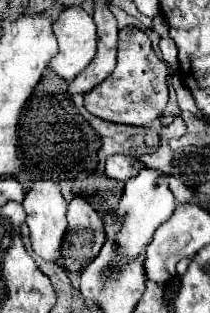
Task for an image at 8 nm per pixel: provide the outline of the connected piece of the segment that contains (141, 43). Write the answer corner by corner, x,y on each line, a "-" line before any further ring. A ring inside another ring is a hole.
126,27
118,35
118,63
108,79
104,79
94,91
84,95
86,109
110,123
122,125
138,125
146,127
150,121
164,113
168,103
168,85
166,77
174,71
174,67
166,65
152,51
152,43
148,35
134,27

